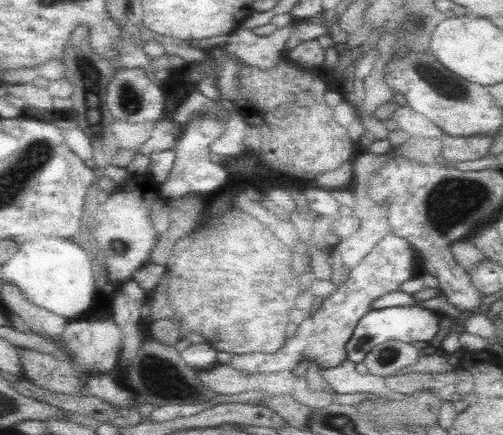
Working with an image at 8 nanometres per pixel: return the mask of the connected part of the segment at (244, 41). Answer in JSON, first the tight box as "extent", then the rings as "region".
{"extent":[222,20,296,70],"region":[[[296,20],[285,27],[277,28],[268,36],[258,35],[251,30],[238,26],[222,44],[224,53],[238,59],[240,64],[250,64],[261,70],[270,70],[278,64],[278,60],[285,52],[284,44],[290,38]]]}

